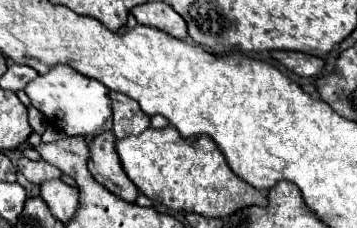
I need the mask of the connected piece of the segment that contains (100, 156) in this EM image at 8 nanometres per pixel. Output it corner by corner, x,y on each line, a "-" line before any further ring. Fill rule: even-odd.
102,132
90,142
90,160
88,168
92,176
108,188
112,194
116,194
122,200
136,202
138,188
130,182
130,178
124,174
116,148
114,148
114,134

